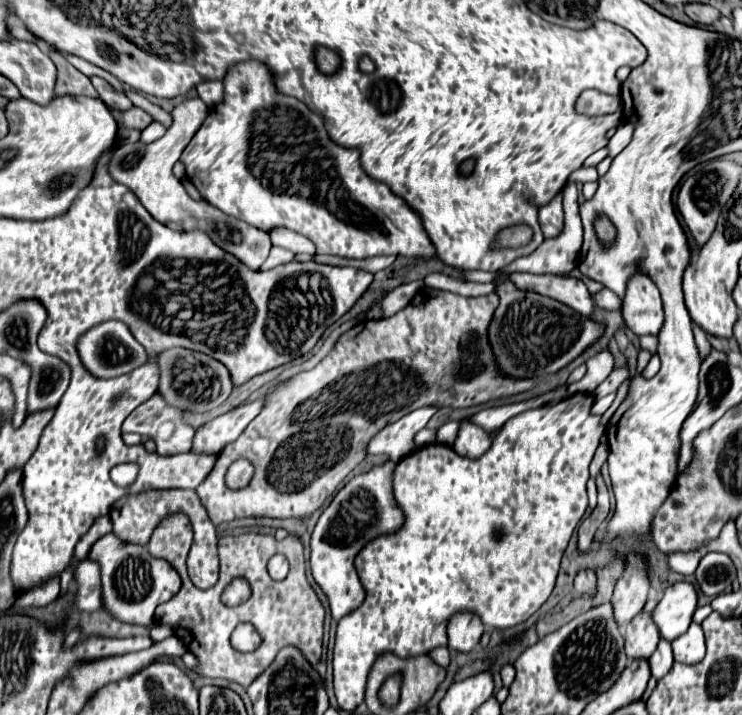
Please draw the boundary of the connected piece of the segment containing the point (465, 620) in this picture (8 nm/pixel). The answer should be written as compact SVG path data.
M453 615L451 623L447 625L447 635L449 635L449 647L469 653L475 649L475 645L481 639L481 623L477 615Z

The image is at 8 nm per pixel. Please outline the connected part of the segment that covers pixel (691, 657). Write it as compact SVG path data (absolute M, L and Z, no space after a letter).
M691 623L687 633L683 633L673 645L673 657L677 663L685 665L695 665L705 657L705 637L703 629L697 623Z

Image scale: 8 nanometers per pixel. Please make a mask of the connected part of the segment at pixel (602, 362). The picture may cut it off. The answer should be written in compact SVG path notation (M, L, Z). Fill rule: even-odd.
M609 349L599 351L597 355L593 355L591 359L587 359L587 373L581 381L573 383L567 387L569 393L591 393L601 381L605 381L605 377L611 373L613 369L613 355Z

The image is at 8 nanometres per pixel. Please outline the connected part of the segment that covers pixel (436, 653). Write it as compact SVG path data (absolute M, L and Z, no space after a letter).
M447 647L433 649L433 651L429 653L429 657L431 657L437 665L441 665L443 669L447 669L447 667L449 667L449 651L447 651Z

